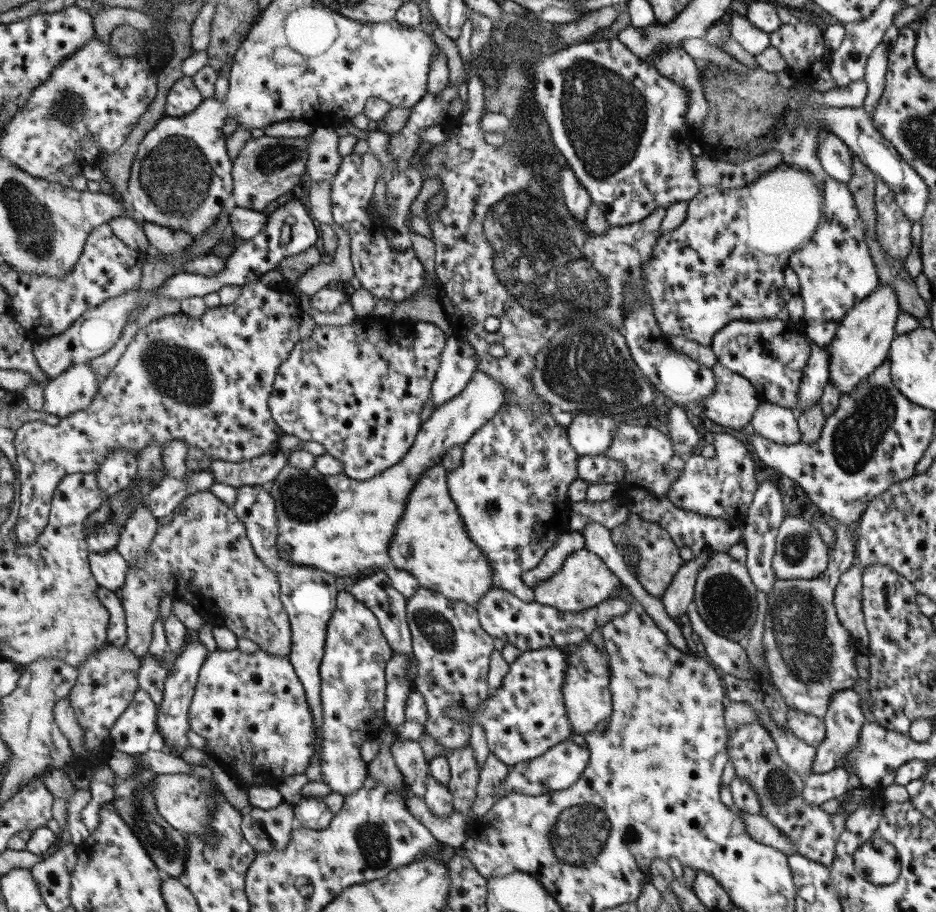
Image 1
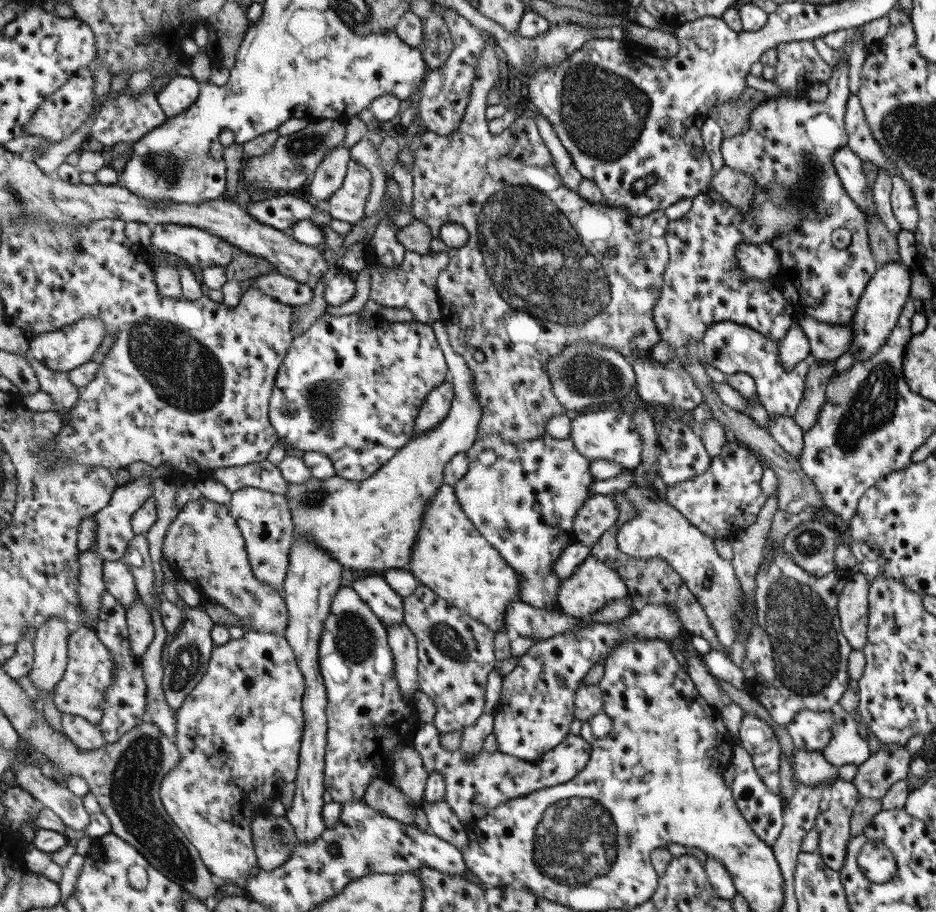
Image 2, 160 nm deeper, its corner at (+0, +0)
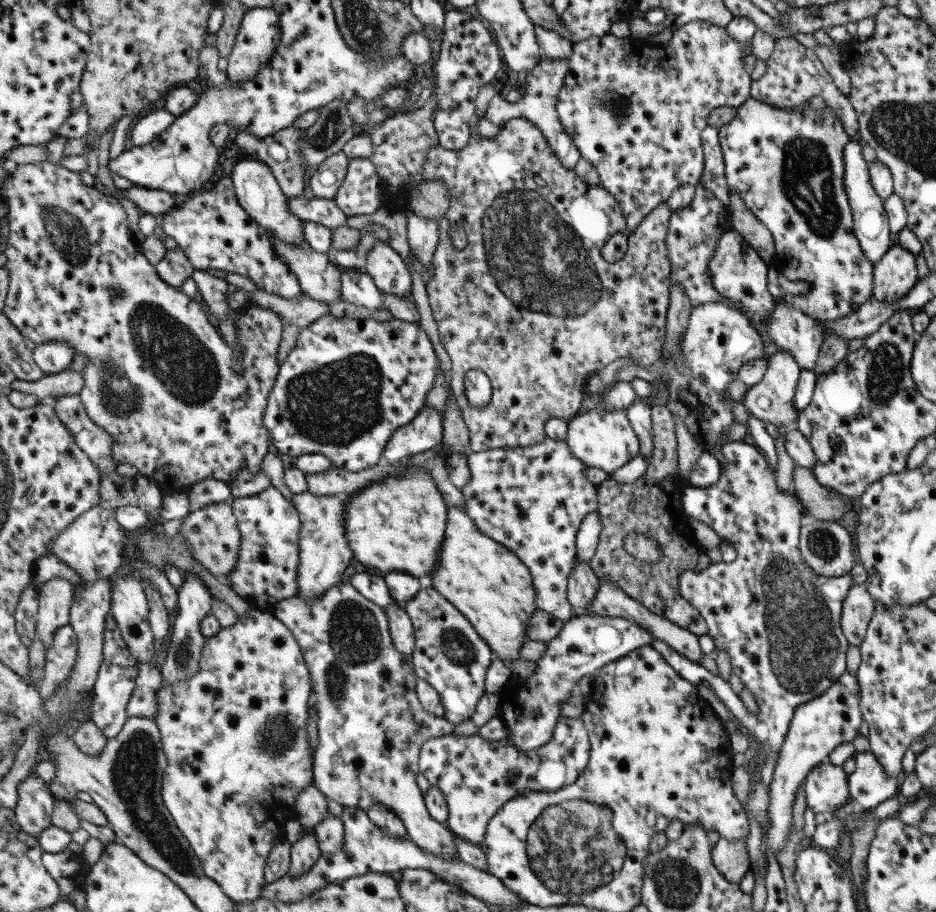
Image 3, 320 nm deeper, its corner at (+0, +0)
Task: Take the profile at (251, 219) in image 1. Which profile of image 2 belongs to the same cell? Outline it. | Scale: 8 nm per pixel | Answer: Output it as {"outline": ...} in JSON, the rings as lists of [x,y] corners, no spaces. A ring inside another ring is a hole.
{"outline":[[[294,193],[264,199],[263,201],[251,200],[246,208],[249,214],[256,219],[288,232],[295,222],[308,218],[318,225],[327,224],[334,219],[330,210],[322,209],[319,205],[313,206]]]}

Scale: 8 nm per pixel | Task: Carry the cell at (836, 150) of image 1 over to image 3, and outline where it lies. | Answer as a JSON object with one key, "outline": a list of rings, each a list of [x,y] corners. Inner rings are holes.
{"outline":[[[855,138],[847,141],[843,147],[844,191],[852,214],[852,231],[857,238],[865,259],[875,265],[891,246],[889,241],[888,220],[882,207],[882,201],[870,183],[868,164],[863,160],[861,142]]]}

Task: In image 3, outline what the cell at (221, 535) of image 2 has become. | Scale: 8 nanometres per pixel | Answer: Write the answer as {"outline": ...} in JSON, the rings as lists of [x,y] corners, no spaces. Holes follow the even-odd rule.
{"outline":[[[233,500],[213,503],[197,512],[185,516],[179,529],[185,546],[192,550],[194,557],[206,566],[217,578],[230,582],[230,574],[238,563],[242,547],[242,531],[238,525],[238,516],[234,511]]]}

